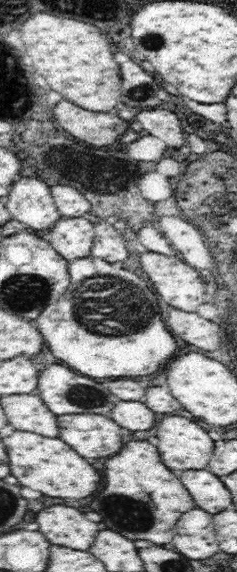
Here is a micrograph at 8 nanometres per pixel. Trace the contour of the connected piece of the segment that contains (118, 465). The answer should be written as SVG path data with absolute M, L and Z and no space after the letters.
M144 440L128 442L116 456L106 460L104 492L96 492L90 502L90 510L102 514L108 530L120 532L132 542L148 540L154 546L170 544L174 540L174 526L192 508L196 508L192 494L162 464L156 446Z

